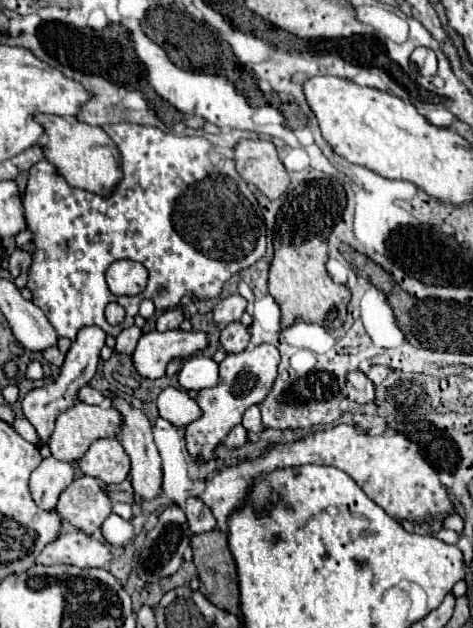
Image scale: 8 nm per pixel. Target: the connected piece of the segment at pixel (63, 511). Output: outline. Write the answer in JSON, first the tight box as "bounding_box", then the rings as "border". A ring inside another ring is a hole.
{"bounding_box":[57,479,111,535],"border":[[[75,479],[59,497],[57,513],[79,531],[93,535],[111,515],[111,499],[103,491],[99,479]]]}

